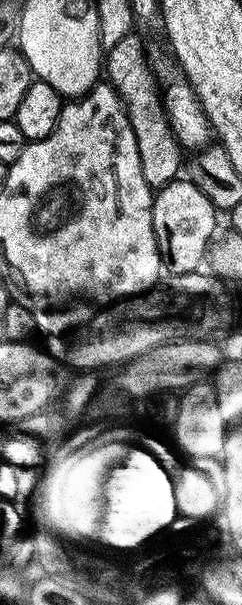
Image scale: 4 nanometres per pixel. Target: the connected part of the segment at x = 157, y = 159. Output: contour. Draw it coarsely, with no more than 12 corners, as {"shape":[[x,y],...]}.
{"shape":[[136,34],[106,52],[153,190],[182,172],[162,84]]}

